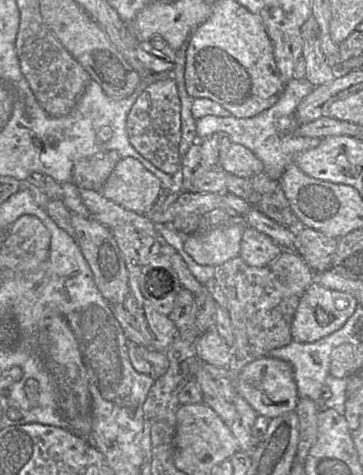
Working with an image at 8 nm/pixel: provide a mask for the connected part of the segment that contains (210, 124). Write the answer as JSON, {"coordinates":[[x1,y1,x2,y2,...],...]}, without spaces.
{"coordinates":[[292,78,285,84,279,100,269,109,249,118,203,116,196,120,196,135,198,139,205,139,214,133,225,133,232,143,248,148,263,162,263,172,270,178,279,180,285,168,294,163,294,158,298,154,317,147,322,140,322,138,301,137,294,134,300,125,296,119,297,107,314,88,315,86,307,78]]}

